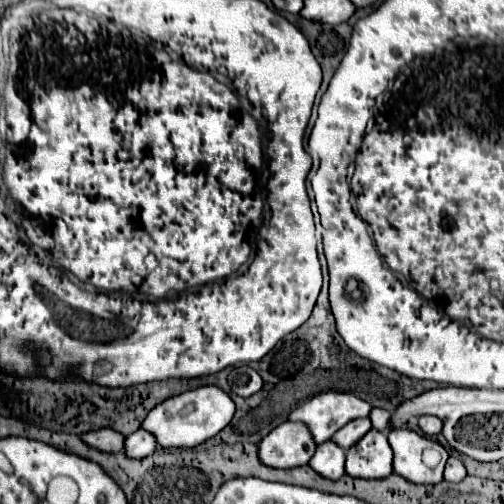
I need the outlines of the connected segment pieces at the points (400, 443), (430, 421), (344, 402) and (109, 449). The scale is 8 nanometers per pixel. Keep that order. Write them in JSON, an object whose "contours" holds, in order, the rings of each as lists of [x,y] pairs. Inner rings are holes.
{"contours":[[[[408,428],[392,430],[388,434],[388,444],[394,452],[394,472],[398,476],[402,476],[414,484],[438,484],[438,482],[442,482],[444,464],[448,460],[448,452],[444,450],[444,446],[440,446],[438,442],[428,440],[422,434],[412,432]],[[426,448],[432,448],[440,454],[440,462],[434,468],[426,466],[422,460],[422,454]]],[[[420,416],[420,418],[418,418],[418,428],[420,428],[424,434],[428,434],[428,436],[440,434],[440,432],[442,432],[442,420],[436,418],[436,416]]],[[[322,392],[306,404],[290,412],[290,422],[302,422],[308,426],[316,444],[330,440],[350,420],[364,418],[372,406],[354,394],[346,392]]],[[[94,430],[94,432],[86,432],[80,436],[82,442],[90,448],[96,448],[104,454],[116,454],[122,452],[122,440],[124,436],[114,432],[114,430]]]]}

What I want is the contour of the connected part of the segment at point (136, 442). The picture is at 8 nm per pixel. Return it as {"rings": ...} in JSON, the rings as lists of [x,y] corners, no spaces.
{"rings":[[[136,430],[134,434],[126,436],[126,440],[124,440],[124,454],[126,454],[126,458],[140,460],[140,458],[150,456],[154,450],[156,450],[154,440],[144,430]]]}

